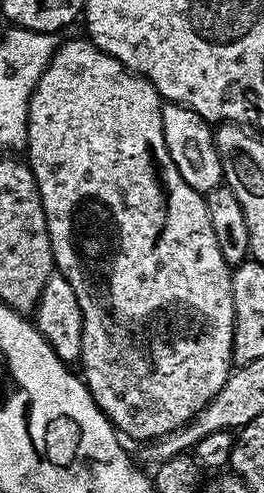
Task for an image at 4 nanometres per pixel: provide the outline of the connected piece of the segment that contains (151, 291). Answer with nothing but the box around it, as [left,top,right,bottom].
[25,36,235,444]

